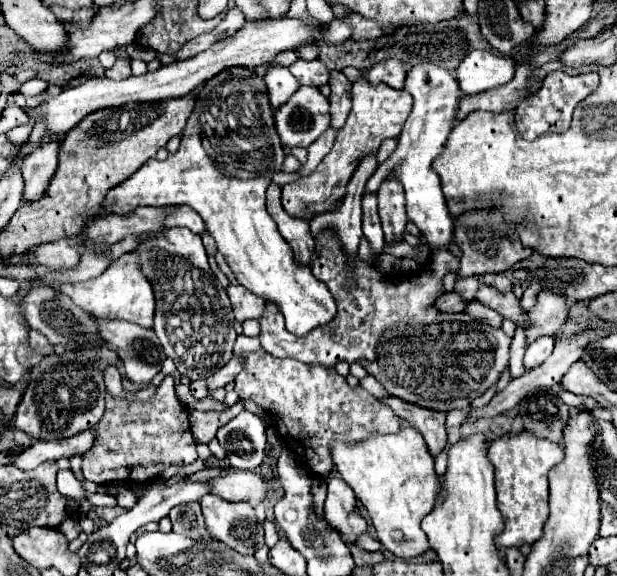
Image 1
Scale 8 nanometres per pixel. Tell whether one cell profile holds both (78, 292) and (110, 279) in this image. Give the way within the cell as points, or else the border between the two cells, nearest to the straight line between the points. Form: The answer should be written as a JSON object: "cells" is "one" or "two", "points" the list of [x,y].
{"cells":"one","points":[[95,291]]}

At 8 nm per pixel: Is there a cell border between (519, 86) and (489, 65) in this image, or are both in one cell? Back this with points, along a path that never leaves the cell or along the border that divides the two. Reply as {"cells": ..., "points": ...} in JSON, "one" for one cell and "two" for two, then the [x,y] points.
{"cells":"two","points":[[462,94],[480,95],[482,92],[503,87],[504,84],[508,84],[508,82],[515,79],[516,63]]}

